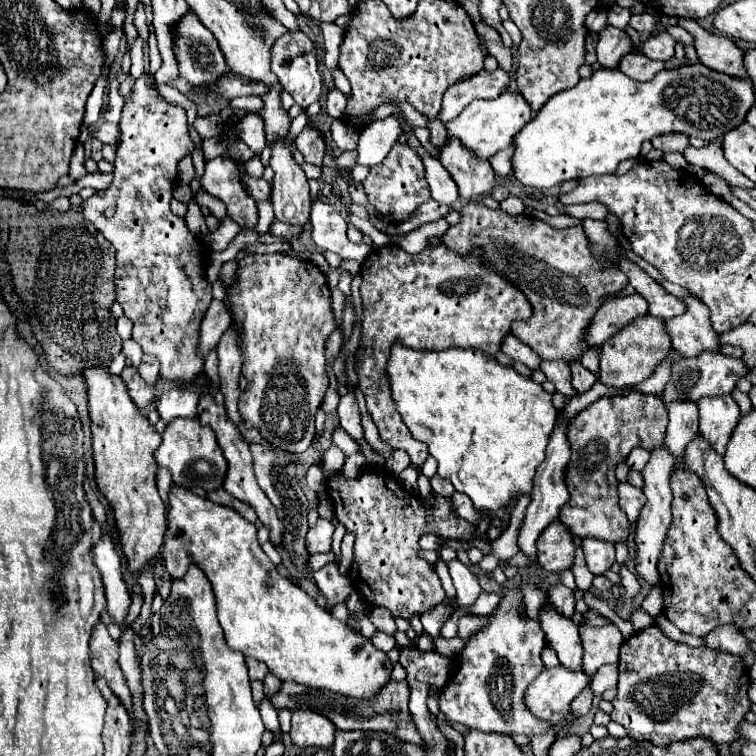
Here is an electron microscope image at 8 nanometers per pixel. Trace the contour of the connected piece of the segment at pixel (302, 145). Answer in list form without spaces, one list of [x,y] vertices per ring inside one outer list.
[[[305,126],[305,130],[295,138],[295,148],[305,156],[305,162],[321,166],[325,156],[325,140],[323,132],[315,130],[311,126]]]

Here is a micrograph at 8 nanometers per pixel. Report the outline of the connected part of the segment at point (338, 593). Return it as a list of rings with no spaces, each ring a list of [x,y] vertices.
[[[329,562],[321,570],[313,572],[313,580],[315,580],[317,588],[321,590],[321,594],[327,598],[329,606],[333,606],[337,602],[345,602],[347,596],[353,592],[353,586],[349,584],[349,580],[345,576],[341,576],[337,562]]]

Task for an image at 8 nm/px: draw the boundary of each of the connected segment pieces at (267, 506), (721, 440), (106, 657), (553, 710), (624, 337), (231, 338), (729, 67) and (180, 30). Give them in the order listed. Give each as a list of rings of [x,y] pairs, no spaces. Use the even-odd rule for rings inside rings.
[[[223,454],[223,456],[227,458],[227,464],[229,464],[223,488],[231,496],[247,502],[257,512],[257,516],[263,522],[263,526],[267,526],[271,530],[271,542],[279,544],[281,542],[283,524],[277,518],[275,506],[271,504],[267,494],[257,484],[257,478],[255,478],[255,472],[253,472],[251,454]]]
[[[727,394],[715,398],[701,398],[697,406],[699,406],[699,432],[711,442],[711,446],[719,454],[723,454],[731,438],[731,432],[741,416],[739,404],[731,398],[731,394]]]
[[[99,620],[91,634],[91,642],[89,642],[91,666],[93,666],[95,674],[99,674],[107,680],[109,688],[125,702],[125,706],[131,714],[131,694],[127,694],[123,674],[115,664],[115,646],[117,646],[117,640],[111,640],[111,636],[107,636],[107,628],[105,628],[103,620]]]
[[[555,666],[543,670],[527,688],[527,708],[549,722],[563,722],[569,712],[569,704],[585,690],[589,684],[589,674],[579,670],[567,670],[565,666]]]
[[[649,314],[635,318],[633,322],[629,322],[625,328],[621,328],[617,334],[613,334],[609,340],[603,342],[601,362],[599,362],[599,380],[611,388],[641,384],[655,372],[655,366],[667,356],[669,348],[671,348],[671,342],[663,328],[663,318],[651,318]]]
[[[227,330],[217,346],[219,354],[219,380],[221,380],[221,394],[225,396],[225,410],[229,420],[239,426],[243,422],[239,410],[237,410],[237,400],[239,400],[239,376],[241,376],[241,352],[237,346],[237,332]]]
[[[679,18],[679,26],[683,26],[693,36],[693,44],[701,64],[731,76],[747,78],[747,72],[743,68],[743,50],[739,50],[731,38],[711,34],[691,18]]]
[[[191,10],[175,26],[173,52],[179,64],[179,74],[187,78],[193,86],[203,86],[203,82],[215,82],[215,78],[227,72],[227,62],[223,52],[219,50],[219,44],[215,42],[215,36],[199,22],[199,18]]]

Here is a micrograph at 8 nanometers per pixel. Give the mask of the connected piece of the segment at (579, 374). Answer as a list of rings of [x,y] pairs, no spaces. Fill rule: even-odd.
[[[579,360],[571,362],[571,374],[573,374],[573,386],[577,392],[587,392],[597,382],[597,376],[589,372]]]

